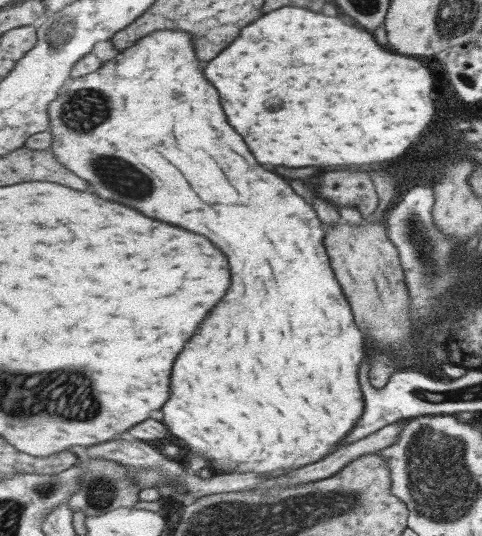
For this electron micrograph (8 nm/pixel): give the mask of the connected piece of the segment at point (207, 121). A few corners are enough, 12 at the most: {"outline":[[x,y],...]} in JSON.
{"outline":[[187,31],[70,79],[57,160],[233,285],[164,423],[216,473],[331,455],[364,333],[315,209]]}

